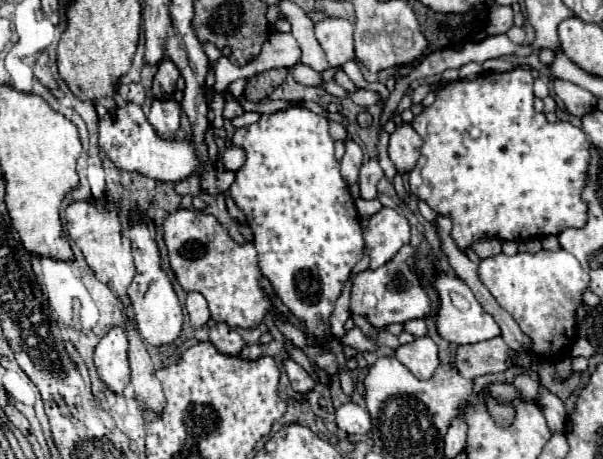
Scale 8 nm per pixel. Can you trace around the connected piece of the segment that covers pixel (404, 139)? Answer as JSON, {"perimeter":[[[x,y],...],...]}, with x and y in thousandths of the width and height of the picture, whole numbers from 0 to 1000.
{"perimeter":[[[665,268],[645,303],[645,342],[658,373],[682,373],[695,346],[695,325],[701,303],[682,277],[682,268]]]}

